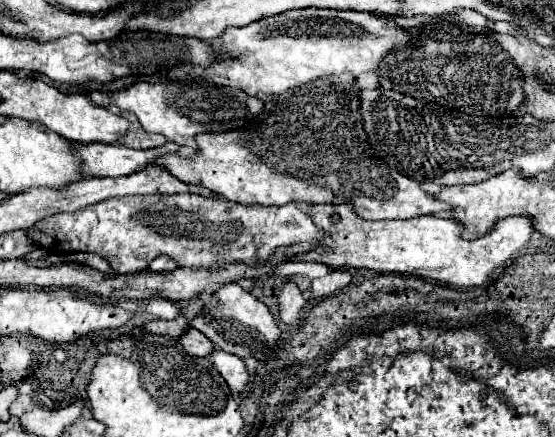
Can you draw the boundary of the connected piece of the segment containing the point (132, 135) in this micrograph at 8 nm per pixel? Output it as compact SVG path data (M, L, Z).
M125 113L125 117L129 117L131 127L129 127L125 139L121 139L123 145L135 147L135 149L151 149L151 147L161 147L161 145L167 143L167 139L165 139L163 135L151 135L151 133L145 133L143 127L139 125L137 117L133 117L131 113L129 113L129 115Z

